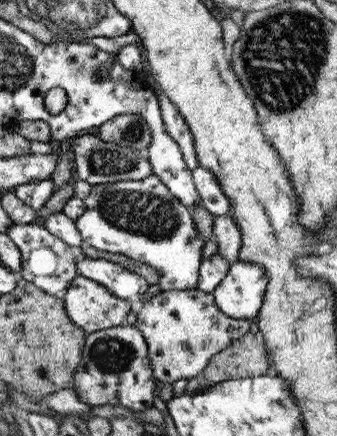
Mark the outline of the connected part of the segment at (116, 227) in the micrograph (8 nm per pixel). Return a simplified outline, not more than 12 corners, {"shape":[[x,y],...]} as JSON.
{"shape":[[155,174],[92,185],[87,245],[197,287],[206,241]]}

